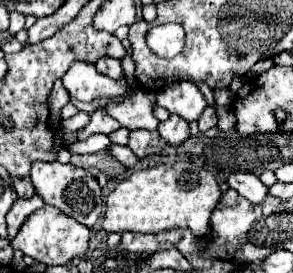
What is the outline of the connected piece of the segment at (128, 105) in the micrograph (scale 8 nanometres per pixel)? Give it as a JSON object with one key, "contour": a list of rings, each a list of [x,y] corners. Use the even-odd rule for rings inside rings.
{"contour":[[[134,85],[134,93],[130,99],[118,105],[108,105],[104,109],[126,129],[156,131],[160,121],[152,113],[154,105],[156,105],[156,95],[148,93],[146,89],[140,89],[140,85]]]}

